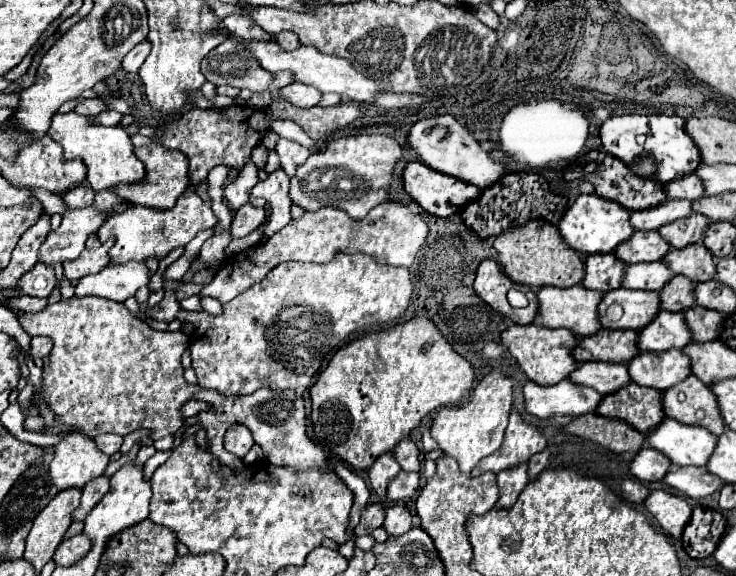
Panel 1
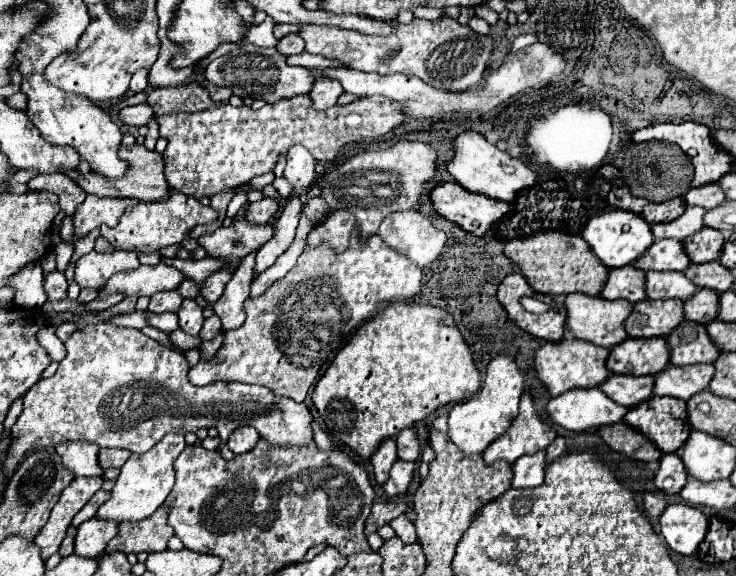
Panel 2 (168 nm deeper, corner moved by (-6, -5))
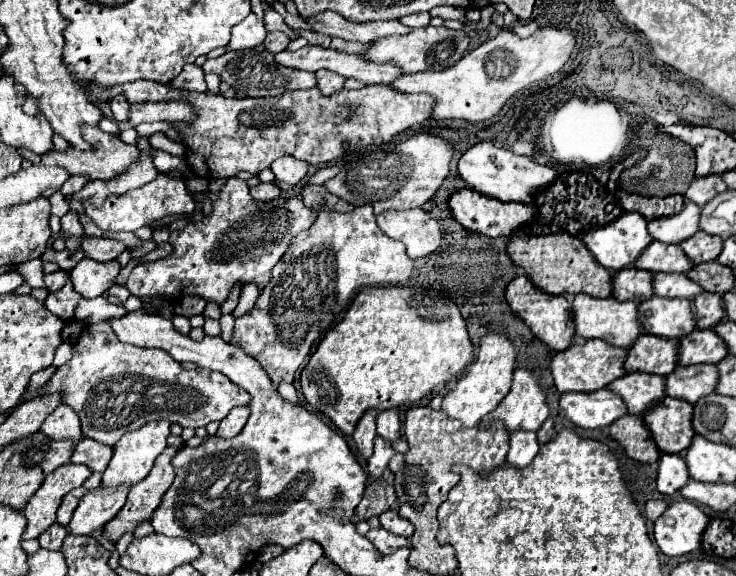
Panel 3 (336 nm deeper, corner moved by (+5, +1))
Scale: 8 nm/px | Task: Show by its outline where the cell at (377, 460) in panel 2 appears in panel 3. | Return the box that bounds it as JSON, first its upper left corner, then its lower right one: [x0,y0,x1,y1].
[353,410,377,460]

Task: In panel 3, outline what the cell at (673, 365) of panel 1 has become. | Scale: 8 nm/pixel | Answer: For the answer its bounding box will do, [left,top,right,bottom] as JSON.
[665,364,717,404]

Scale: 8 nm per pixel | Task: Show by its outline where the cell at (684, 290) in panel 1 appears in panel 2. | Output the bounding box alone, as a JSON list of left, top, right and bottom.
[684,288,718,326]

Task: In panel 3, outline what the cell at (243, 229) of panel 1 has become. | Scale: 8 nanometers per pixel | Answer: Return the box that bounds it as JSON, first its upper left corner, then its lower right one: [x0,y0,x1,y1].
[251,184,281,202]

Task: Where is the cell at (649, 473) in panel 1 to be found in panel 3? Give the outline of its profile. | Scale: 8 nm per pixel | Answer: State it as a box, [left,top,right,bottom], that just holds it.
[657,454,689,496]

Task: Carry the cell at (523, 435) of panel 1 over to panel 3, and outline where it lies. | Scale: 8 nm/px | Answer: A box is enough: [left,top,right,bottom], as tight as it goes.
[481,368,549,434]

